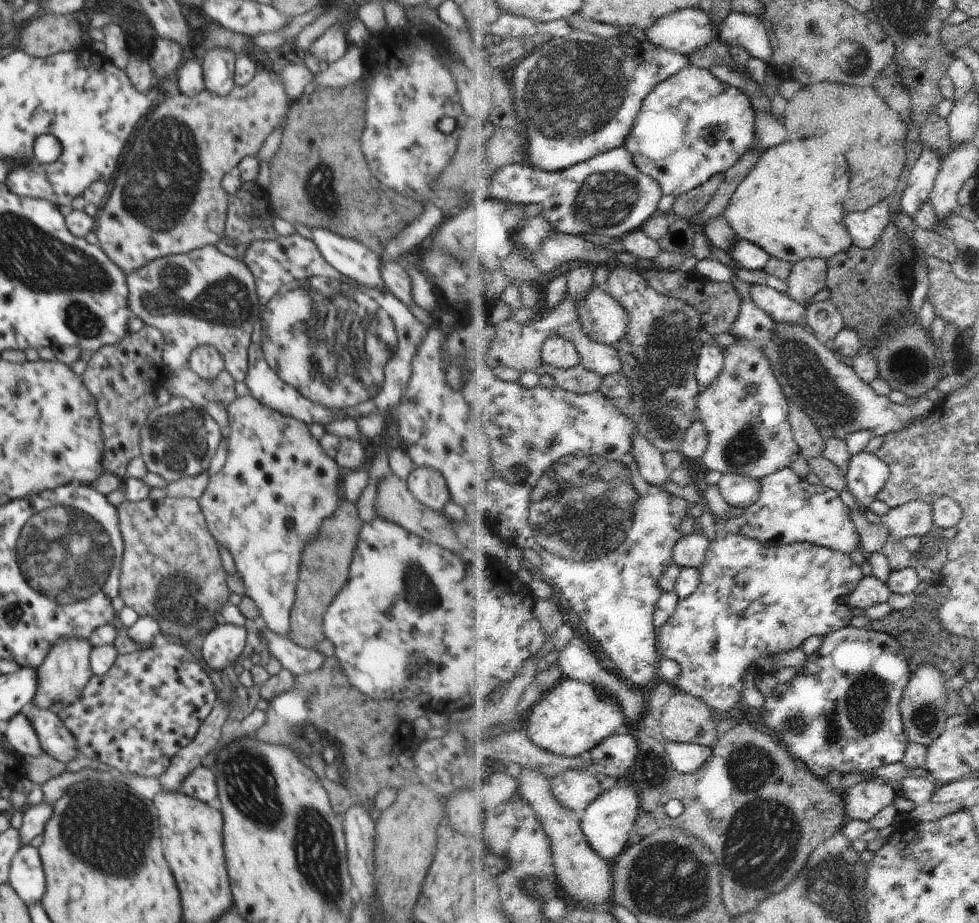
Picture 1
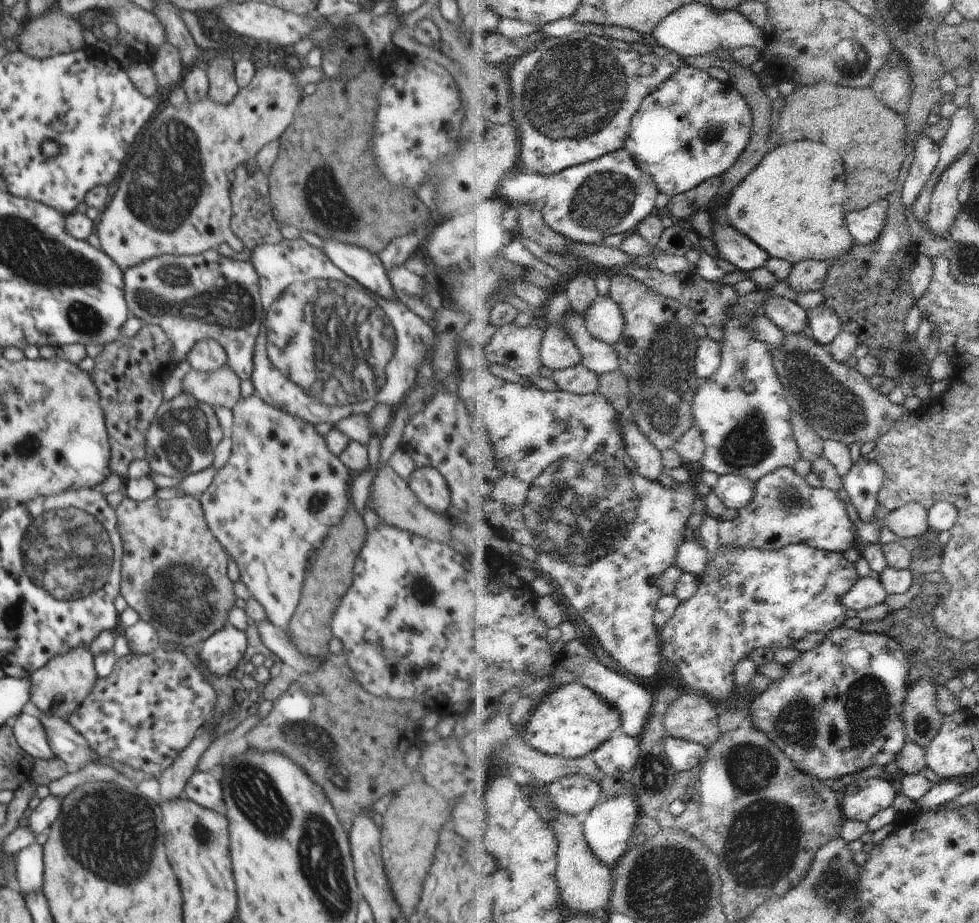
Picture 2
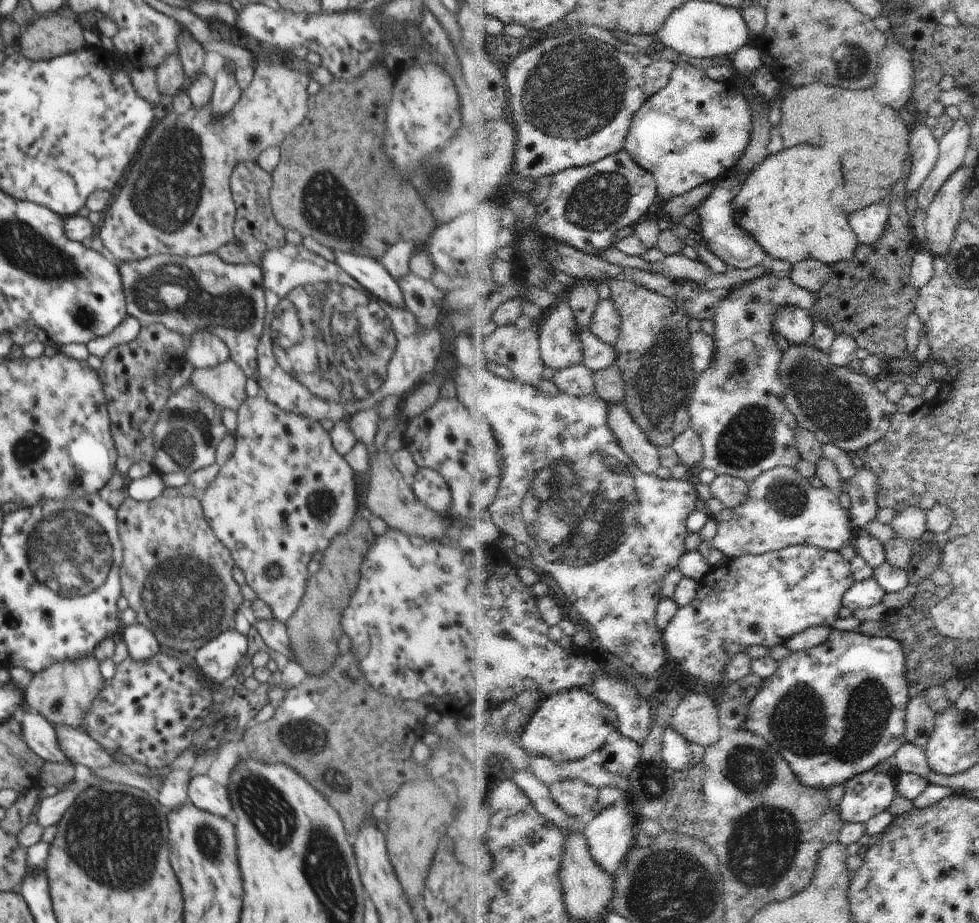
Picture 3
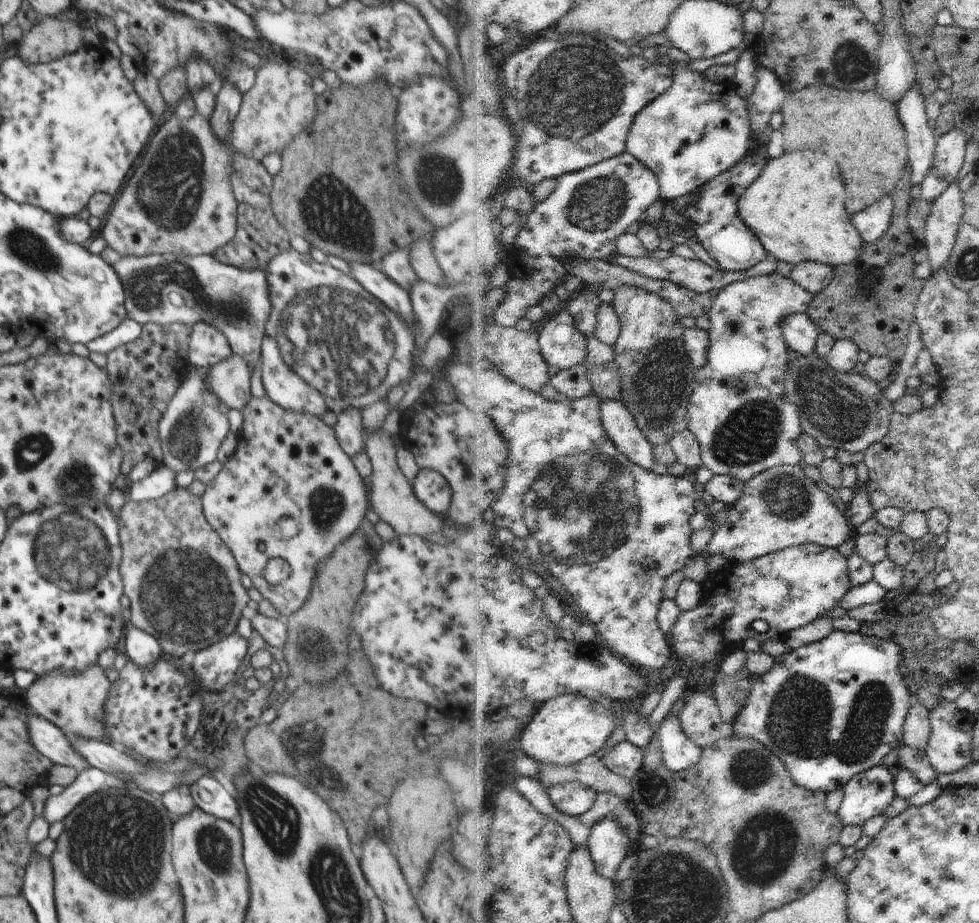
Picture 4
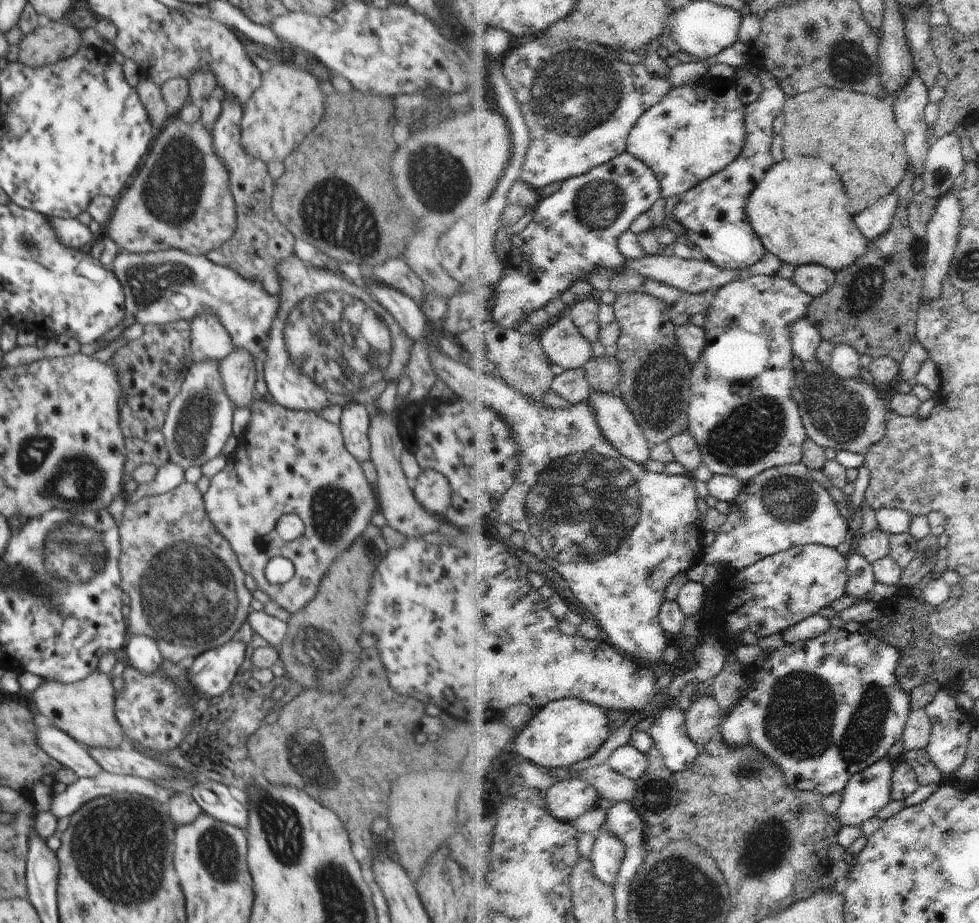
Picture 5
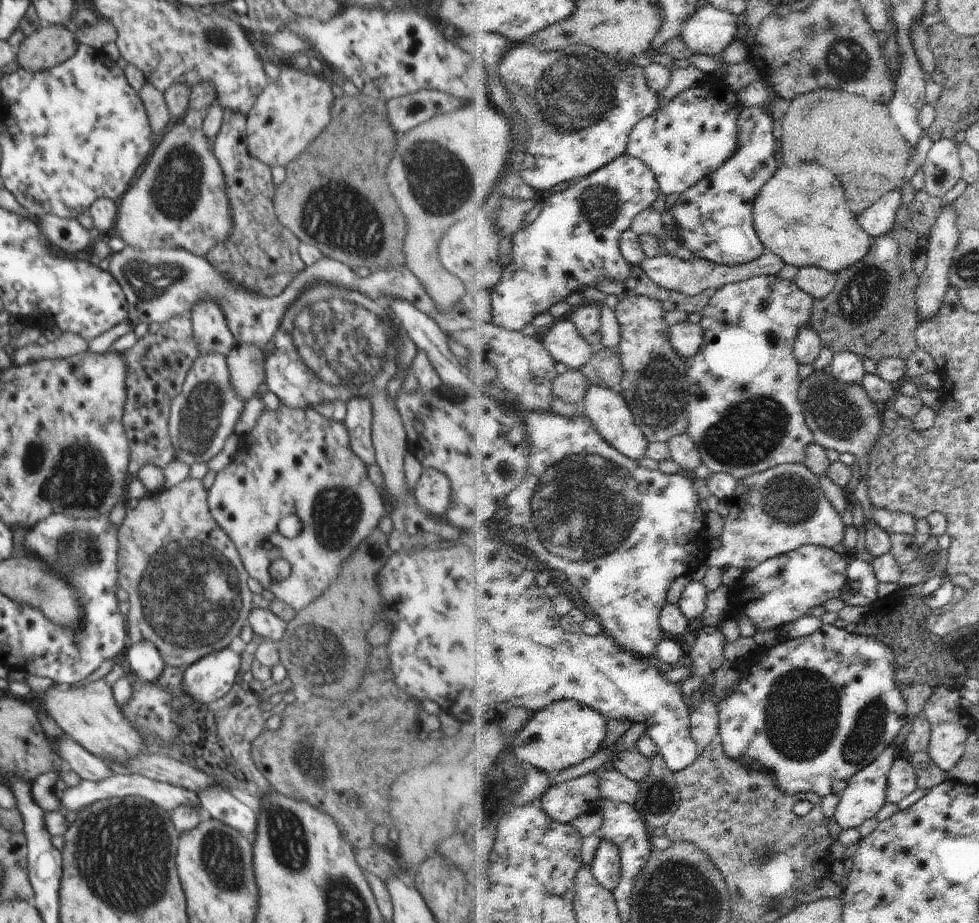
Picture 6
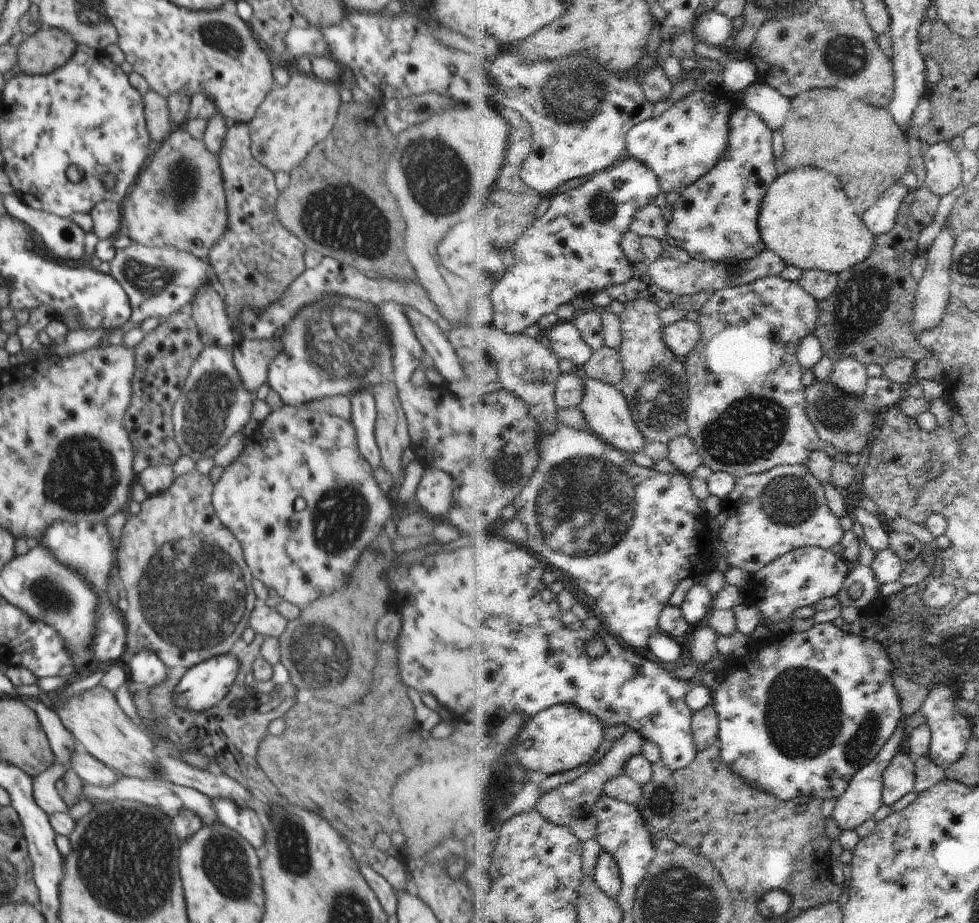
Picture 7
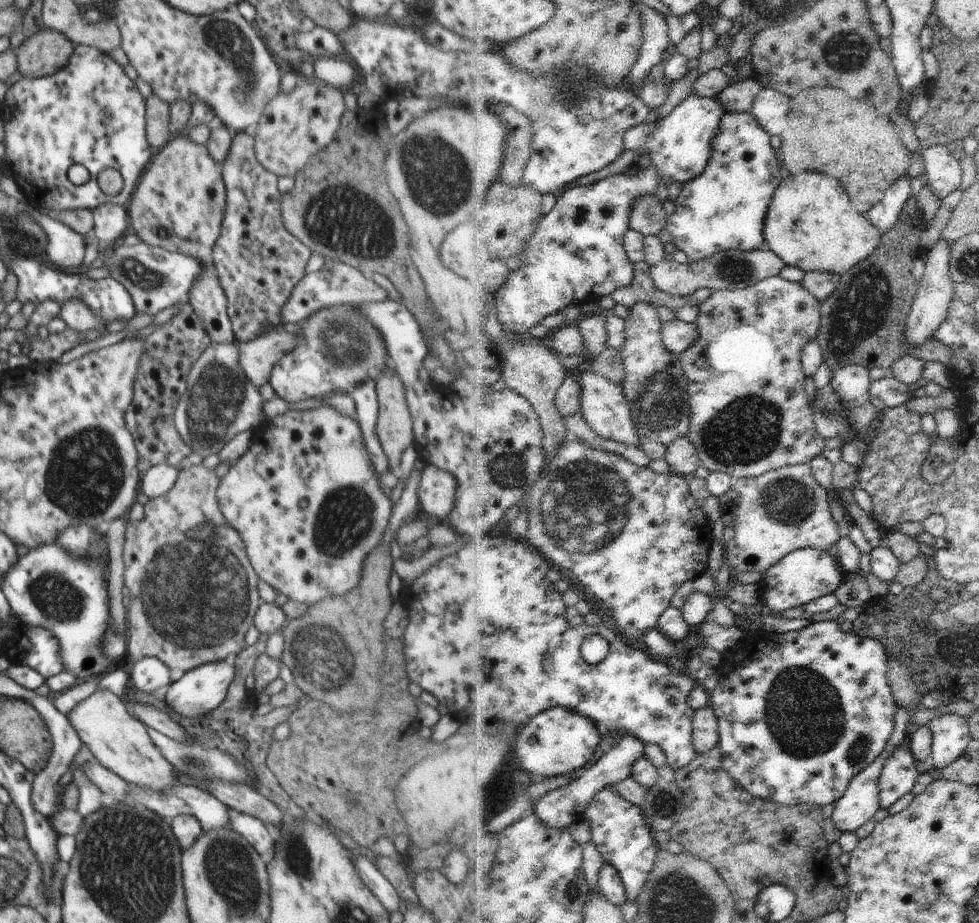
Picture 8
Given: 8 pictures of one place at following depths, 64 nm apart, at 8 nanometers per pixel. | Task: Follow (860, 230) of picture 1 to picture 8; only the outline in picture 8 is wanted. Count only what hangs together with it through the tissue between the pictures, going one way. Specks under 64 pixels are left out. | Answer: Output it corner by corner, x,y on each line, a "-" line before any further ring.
908,174
898,180
896,184
890,187
884,200
868,212
867,216
870,218
870,222
876,228
880,228
882,232
891,231
900,222
900,218
904,214
904,208
912,198
911,178

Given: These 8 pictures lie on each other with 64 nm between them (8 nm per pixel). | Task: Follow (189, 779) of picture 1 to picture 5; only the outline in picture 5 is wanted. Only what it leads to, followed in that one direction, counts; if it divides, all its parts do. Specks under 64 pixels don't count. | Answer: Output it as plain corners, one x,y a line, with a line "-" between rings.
209,779
206,782
197,782
189,792
208,816
240,830
247,830
248,808
232,796
226,785

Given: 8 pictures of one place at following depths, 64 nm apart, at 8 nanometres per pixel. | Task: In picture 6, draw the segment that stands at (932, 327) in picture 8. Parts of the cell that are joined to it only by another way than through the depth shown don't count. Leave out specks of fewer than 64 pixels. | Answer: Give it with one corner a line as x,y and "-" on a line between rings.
952,204
941,208
940,214
936,219
936,224
929,230
929,244
925,249
927,256
926,269
920,276
920,286
918,292
919,322
926,322
932,316
936,316
944,304
944,296
951,283
949,282
949,270
952,266
952,257
959,241
960,231
956,228
956,210

